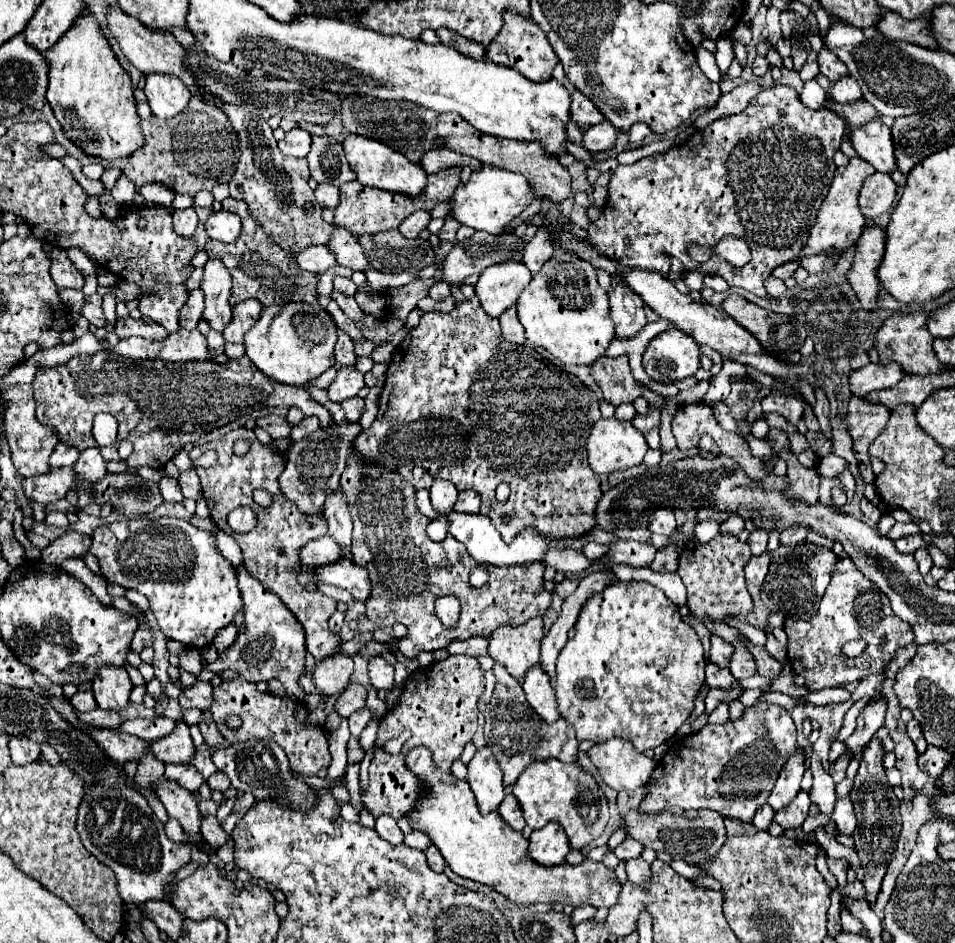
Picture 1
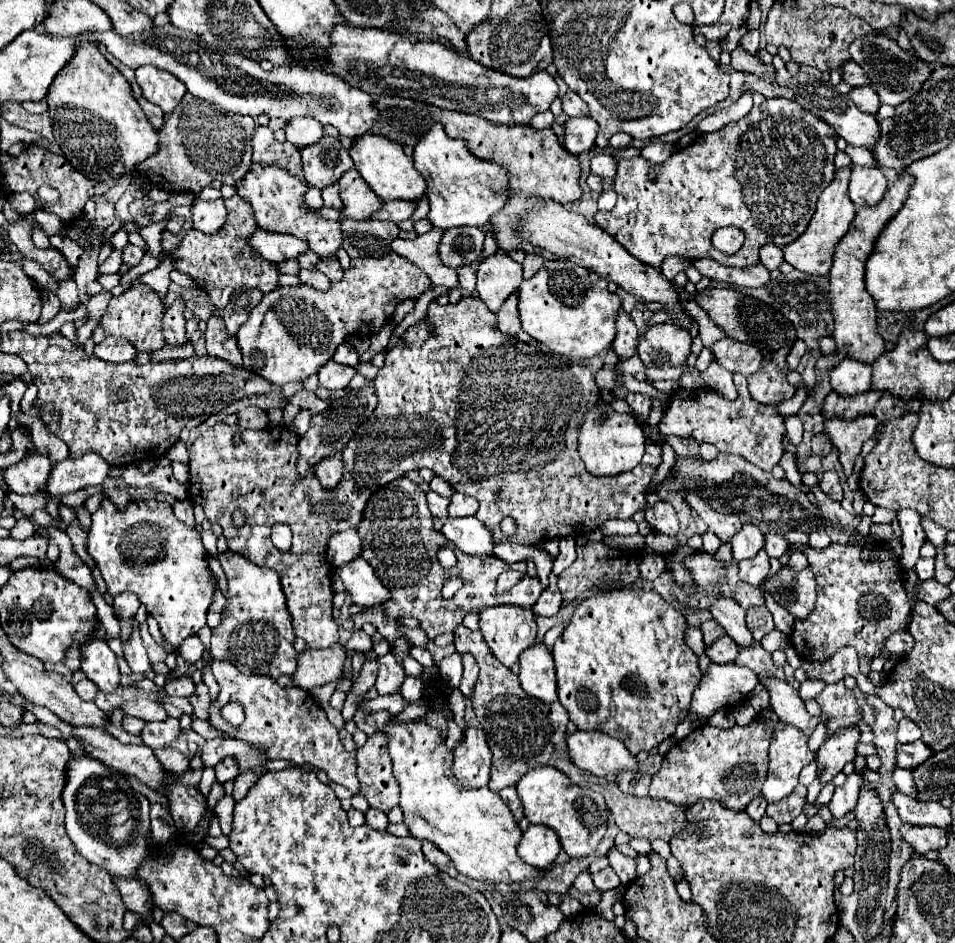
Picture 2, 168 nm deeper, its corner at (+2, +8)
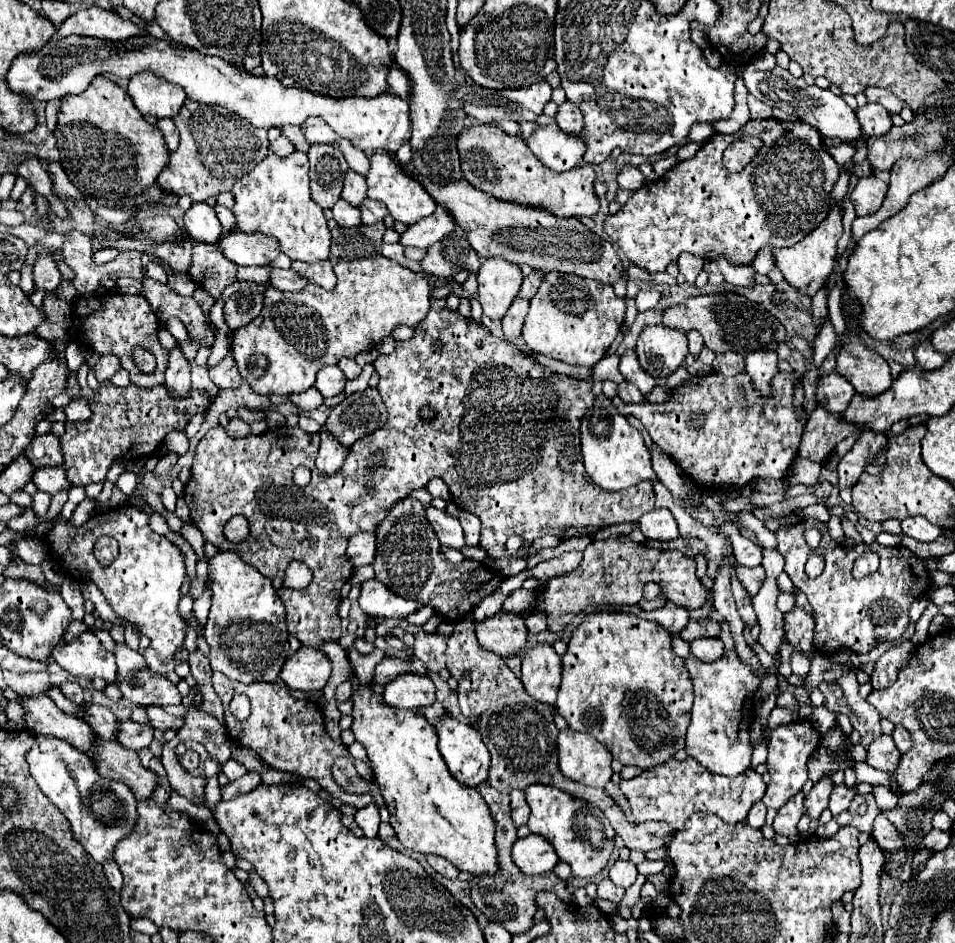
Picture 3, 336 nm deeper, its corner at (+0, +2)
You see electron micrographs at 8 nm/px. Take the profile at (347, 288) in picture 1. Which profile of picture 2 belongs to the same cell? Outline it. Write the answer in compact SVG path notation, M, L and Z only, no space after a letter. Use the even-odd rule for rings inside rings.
M335 256L323 258L323 260L317 264L317 270L323 272L325 276L329 276L333 282L335 282L335 280L341 280L341 276L343 276L343 268L341 268L341 264L339 264L339 260L337 260Z

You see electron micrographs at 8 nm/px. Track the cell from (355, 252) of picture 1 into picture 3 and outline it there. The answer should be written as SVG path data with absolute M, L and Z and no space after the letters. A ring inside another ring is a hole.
M293 152L285 158L269 154L247 176L235 182L231 194L235 198L233 212L241 232L261 232L277 238L281 252L291 260L319 262L329 258L331 232L321 206L309 196L309 160L303 152Z

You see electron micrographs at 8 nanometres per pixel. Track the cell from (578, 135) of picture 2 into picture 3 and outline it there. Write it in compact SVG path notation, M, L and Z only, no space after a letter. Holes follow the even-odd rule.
M555 122L539 126L525 140L529 150L551 170L567 172L583 160L585 144L579 136L565 134Z

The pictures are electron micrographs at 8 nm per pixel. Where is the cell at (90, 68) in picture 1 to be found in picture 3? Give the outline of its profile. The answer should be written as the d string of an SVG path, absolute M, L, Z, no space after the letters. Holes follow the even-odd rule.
M95 78L91 86L77 96L63 98L61 110L59 110L59 124L55 128L57 148L61 152L61 166L67 170L67 176L71 178L71 184L83 194L91 196L97 202L117 202L125 198L137 198L147 188L151 188L161 174L161 170L169 162L169 150L163 142L163 134L157 126L149 124L143 114L135 108L129 94L119 88L109 78Z

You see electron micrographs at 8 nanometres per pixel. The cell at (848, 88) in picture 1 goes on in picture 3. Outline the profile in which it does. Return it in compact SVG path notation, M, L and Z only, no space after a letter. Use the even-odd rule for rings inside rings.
M867 104L867 106L859 108L857 118L867 136L887 134L887 130L891 130L891 126L893 126L891 114L887 110L883 110L883 106L879 106L879 104Z

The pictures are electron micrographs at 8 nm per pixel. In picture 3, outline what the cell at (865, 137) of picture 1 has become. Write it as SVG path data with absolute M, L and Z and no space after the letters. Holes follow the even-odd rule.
M747 66L743 70L743 82L745 82L749 94L753 94L757 100L761 100L767 106L777 106L777 108L785 110L787 114L797 116L801 122L817 128L821 132L821 136L825 136L825 138L837 138L841 142L853 142L853 144L863 140L863 132L861 132L861 124L857 122L857 116L845 104L845 100L835 96L831 90L823 90L815 84L807 86L803 78L793 78L787 70L783 70L779 66L775 66L773 70L767 70L767 72Z

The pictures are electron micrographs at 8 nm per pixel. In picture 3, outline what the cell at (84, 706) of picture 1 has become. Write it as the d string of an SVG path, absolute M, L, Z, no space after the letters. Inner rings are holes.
M67 680L67 682L63 682L61 686L59 686L59 690L63 692L63 696L65 698L69 698L71 702L75 702L75 704L85 704L85 700L83 700L83 688L77 684L77 682L71 682L71 680Z

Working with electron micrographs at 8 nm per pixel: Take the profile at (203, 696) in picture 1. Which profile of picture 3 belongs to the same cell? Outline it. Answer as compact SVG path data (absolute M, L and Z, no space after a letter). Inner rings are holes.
M139 670L131 674L129 678L117 676L117 686L133 704L139 706L171 706L181 704L181 694L173 682L169 682L165 676L147 670Z

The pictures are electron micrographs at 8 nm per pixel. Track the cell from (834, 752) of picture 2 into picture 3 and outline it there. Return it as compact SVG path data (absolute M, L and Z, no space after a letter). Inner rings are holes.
M831 776L827 778L821 778L813 790L805 796L805 814L811 818L811 820L817 820L821 816L821 812L827 808L827 802L829 802L829 794L831 794Z

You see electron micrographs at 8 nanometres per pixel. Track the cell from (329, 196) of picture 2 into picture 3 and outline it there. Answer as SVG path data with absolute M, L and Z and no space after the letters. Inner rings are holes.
M339 200L335 206L333 206L333 218L339 226L343 228L351 228L351 226L359 226L361 224L361 214L357 208L353 208L349 202L345 200Z

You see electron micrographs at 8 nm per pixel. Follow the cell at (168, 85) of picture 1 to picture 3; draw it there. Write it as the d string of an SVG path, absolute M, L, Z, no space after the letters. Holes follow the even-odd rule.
M139 72L131 76L127 92L141 114L151 114L157 118L173 118L187 98L179 86L159 78L153 72Z

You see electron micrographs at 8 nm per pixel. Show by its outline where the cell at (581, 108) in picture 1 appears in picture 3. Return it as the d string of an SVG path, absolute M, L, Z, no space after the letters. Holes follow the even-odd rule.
M567 100L565 104L559 106L555 122L557 122L559 128L563 128L563 132L567 132L571 136L579 136L579 132L583 128L583 114L581 114L581 110L575 104L571 104Z

